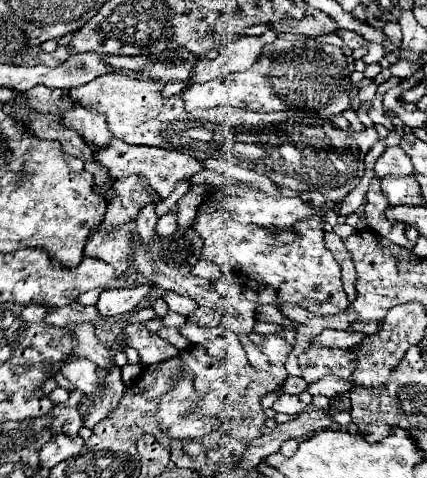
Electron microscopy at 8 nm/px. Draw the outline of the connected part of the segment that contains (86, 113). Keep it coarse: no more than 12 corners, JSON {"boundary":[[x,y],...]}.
{"boundary":[[82,105],[60,115],[68,129],[78,131],[84,141],[108,145],[104,115]]}

